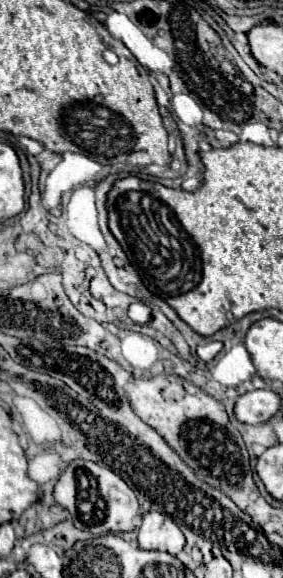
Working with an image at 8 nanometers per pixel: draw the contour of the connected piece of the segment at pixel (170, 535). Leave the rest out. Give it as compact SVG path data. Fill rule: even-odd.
M147 512L139 528L139 548L159 550L177 556L185 546L185 536L179 526L161 512Z

